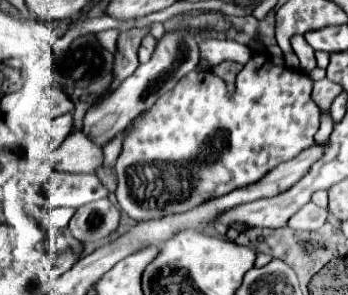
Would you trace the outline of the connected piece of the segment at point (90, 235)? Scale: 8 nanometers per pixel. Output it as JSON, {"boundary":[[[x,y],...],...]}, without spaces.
{"boundary":[[[98,199],[84,207],[78,207],[68,223],[68,231],[82,245],[100,241],[116,231],[120,223],[120,211],[110,199]]]}

